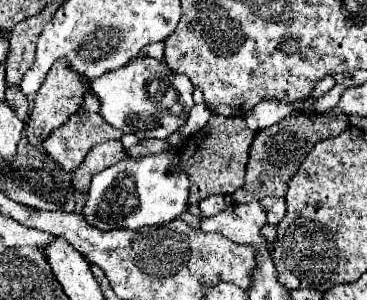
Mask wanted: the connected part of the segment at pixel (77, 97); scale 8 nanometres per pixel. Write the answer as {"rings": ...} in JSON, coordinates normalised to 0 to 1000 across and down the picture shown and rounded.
{"rings":[[[180,197],[153,203],[142,217],[142,230],[131,237],[114,290],[98,310],[93,357],[87,357],[87,377],[76,390],[76,417],[71,417],[71,463],[76,463],[76,477],[87,490],[109,483],[153,423],[174,417],[191,397],[191,383],[218,363],[223,337],[229,337],[229,277],[223,277],[218,250],[185,217]]]}

